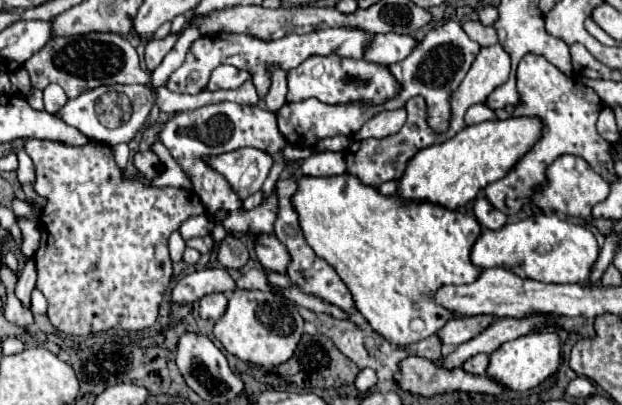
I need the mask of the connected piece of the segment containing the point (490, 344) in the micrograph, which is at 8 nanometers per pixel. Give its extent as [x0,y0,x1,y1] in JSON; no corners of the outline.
[441,315,557,369]

